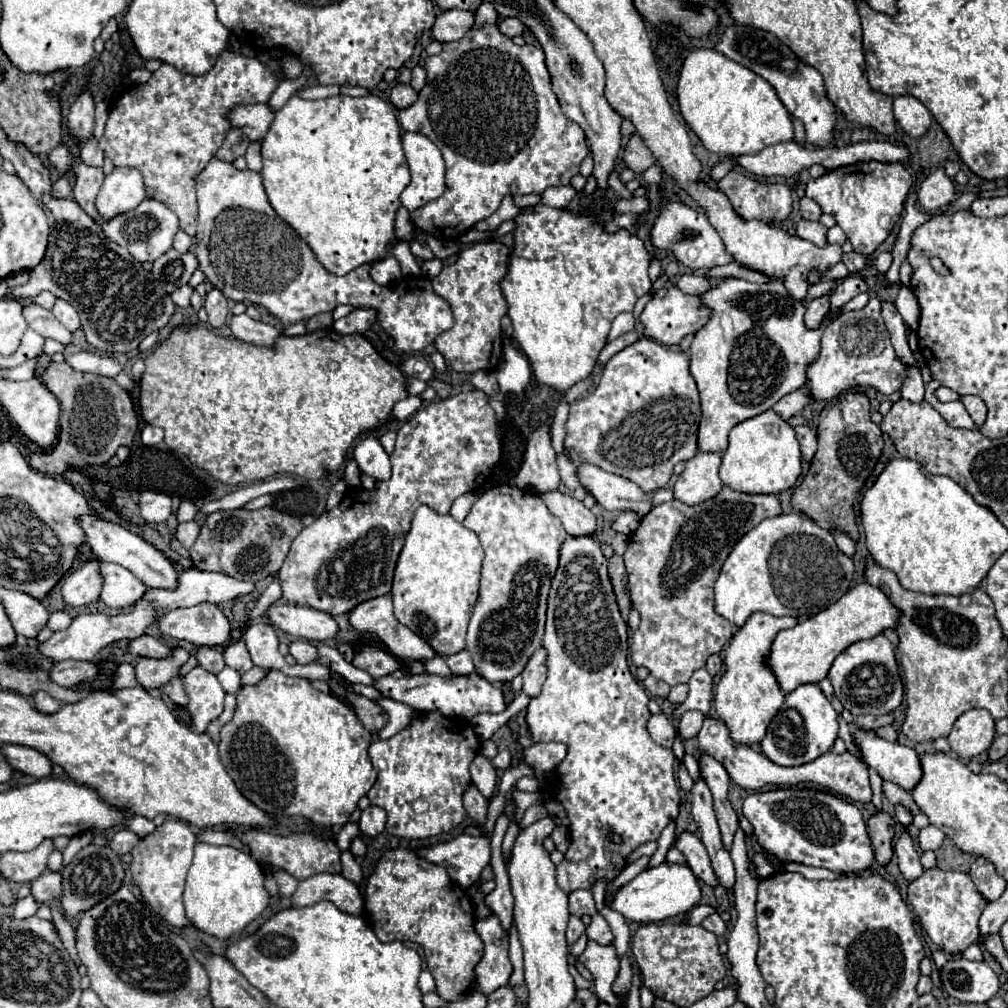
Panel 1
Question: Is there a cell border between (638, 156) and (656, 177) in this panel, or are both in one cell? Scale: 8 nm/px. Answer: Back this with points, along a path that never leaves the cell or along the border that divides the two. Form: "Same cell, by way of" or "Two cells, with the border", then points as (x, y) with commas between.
Two cells, with the border (640, 177), (641, 174), (644, 173), (644, 171), (646, 171), (646, 169), (649, 169), (652, 165), (657, 164)

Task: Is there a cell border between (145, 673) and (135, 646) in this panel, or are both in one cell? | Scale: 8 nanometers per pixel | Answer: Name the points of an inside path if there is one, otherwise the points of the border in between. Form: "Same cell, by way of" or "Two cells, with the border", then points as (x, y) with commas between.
Two cells, with the border (138, 658), (170, 658), (173, 655), (173, 648)

